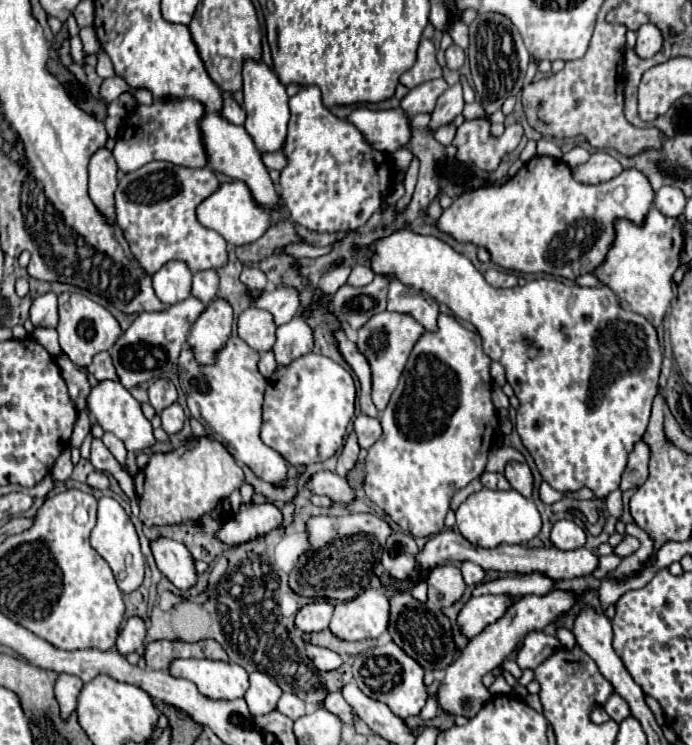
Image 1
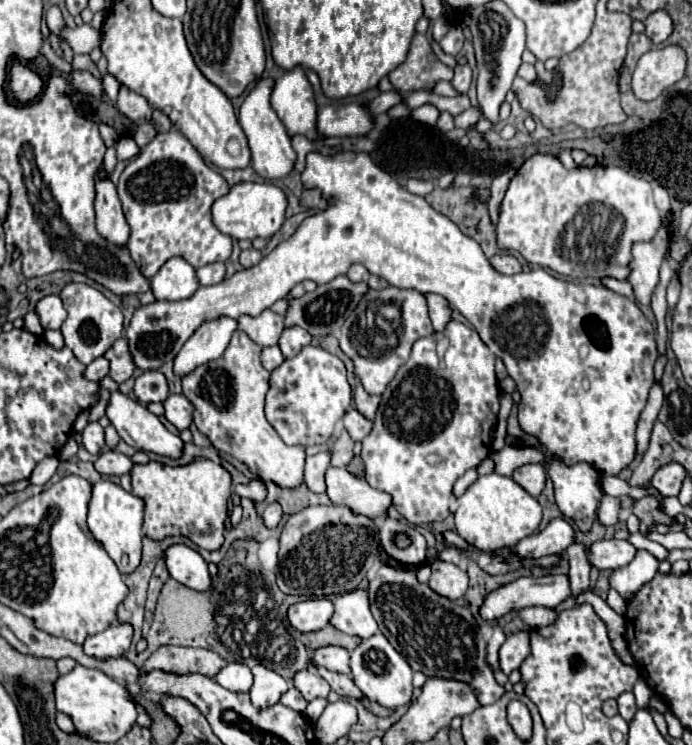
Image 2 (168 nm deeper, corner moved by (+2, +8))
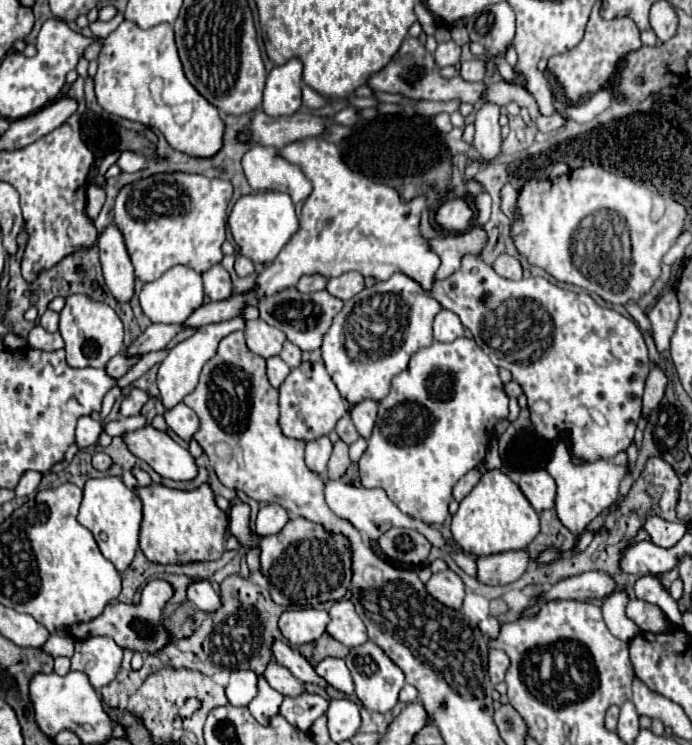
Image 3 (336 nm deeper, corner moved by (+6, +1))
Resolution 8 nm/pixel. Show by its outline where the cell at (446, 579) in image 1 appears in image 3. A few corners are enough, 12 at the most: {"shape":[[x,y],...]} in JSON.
{"shape":[[450,569],[434,573],[428,593],[446,607],[460,609],[464,583]]}

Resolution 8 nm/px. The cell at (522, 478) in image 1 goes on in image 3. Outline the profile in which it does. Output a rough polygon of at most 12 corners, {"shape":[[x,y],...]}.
{"shape":[[548,471],[520,475],[518,487],[540,513],[554,507],[556,483]]}

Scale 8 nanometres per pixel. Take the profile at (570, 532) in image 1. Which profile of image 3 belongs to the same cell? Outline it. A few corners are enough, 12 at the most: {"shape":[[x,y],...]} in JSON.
{"shape":[[526,551],[476,557],[476,579],[508,585],[526,571]]}

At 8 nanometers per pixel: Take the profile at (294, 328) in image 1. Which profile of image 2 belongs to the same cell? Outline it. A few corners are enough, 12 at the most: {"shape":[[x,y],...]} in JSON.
{"shape":[[284,328],[278,346],[284,358],[312,342],[304,328]]}

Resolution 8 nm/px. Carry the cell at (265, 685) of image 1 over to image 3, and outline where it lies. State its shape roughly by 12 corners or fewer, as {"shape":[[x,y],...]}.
{"shape":[[260,675],[258,695],[250,701],[260,725],[278,715],[284,695]]}

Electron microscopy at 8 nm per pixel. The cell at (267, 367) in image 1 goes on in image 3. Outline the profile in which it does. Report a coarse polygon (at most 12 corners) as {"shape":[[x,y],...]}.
{"shape":[[280,357],[268,359],[268,379],[278,389],[290,375]]}

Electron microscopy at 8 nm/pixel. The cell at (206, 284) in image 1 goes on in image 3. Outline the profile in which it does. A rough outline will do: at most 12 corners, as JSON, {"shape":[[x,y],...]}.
{"shape":[[222,265],[202,273],[212,301],[232,295],[232,281]]}

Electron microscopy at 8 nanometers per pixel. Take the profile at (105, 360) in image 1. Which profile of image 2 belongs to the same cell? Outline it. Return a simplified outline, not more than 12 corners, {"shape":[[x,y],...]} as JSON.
{"shape":[[124,338],[104,354],[110,362],[110,378],[126,382],[134,364]]}

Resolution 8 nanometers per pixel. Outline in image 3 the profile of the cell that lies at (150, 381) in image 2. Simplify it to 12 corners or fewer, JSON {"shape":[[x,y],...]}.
{"shape":[[130,387],[122,399],[120,415],[138,415],[148,393]]}

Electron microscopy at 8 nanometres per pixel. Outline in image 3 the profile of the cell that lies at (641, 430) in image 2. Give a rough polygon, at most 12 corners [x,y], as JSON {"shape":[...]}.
{"shape":[[654,367],[646,379],[644,415],[660,403],[666,391],[664,371]]}

